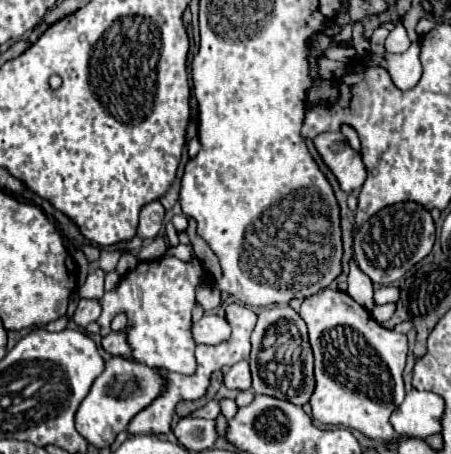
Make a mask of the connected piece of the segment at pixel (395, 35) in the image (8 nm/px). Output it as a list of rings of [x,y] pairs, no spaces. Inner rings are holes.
[[[397,22],[395,28],[391,30],[391,34],[385,40],[385,52],[399,54],[399,52],[405,52],[409,48],[409,44],[411,44],[411,40],[407,36],[407,30],[403,28],[401,22]]]

